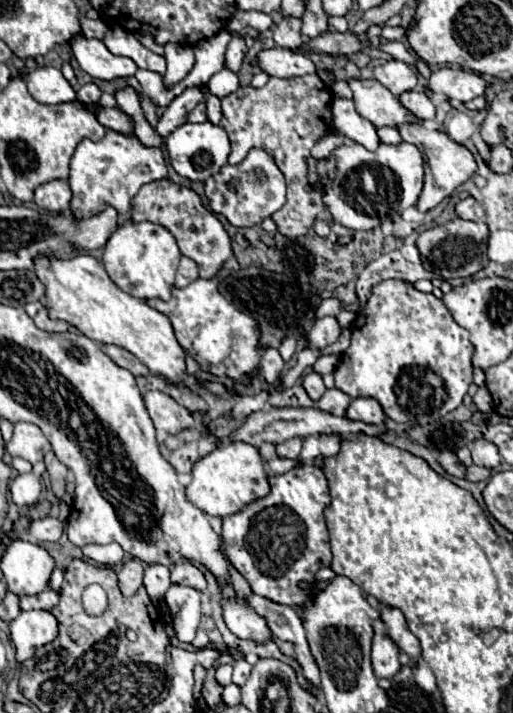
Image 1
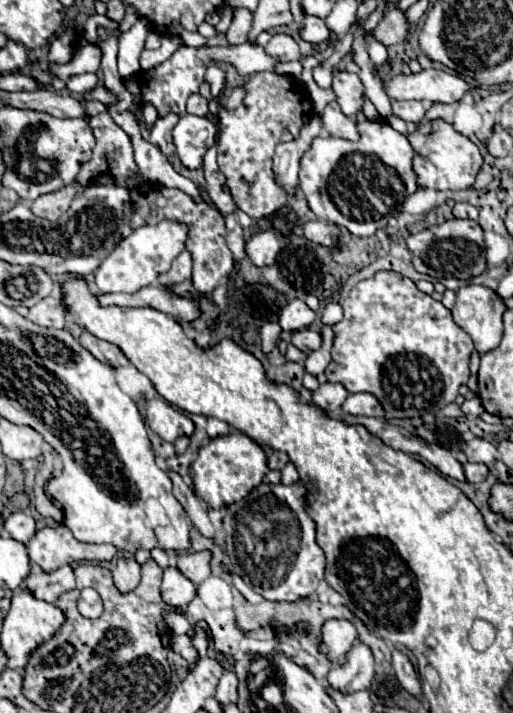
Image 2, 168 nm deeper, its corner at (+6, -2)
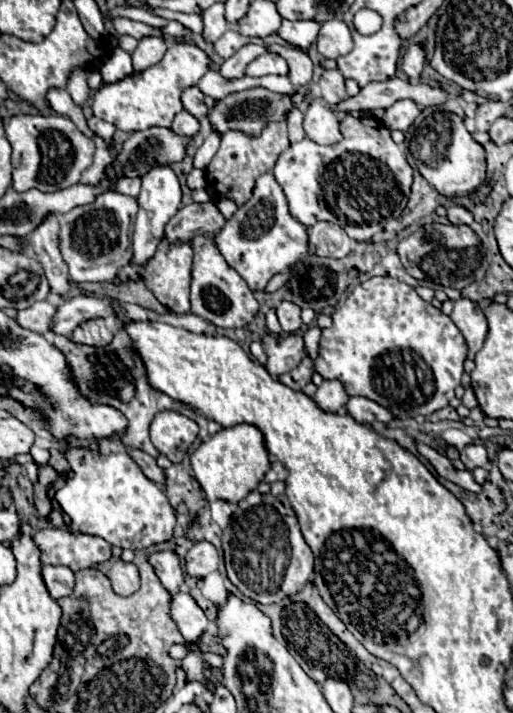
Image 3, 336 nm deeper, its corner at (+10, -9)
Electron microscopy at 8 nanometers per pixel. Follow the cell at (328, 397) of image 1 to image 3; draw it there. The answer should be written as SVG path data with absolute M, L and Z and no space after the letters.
M323 380L323 384L317 388L317 394L313 400L325 412L337 412L341 406L347 404L349 396L339 380Z

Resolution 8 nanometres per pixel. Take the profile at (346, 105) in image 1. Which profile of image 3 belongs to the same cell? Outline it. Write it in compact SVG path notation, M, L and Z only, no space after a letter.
M315 96L309 104L309 108L305 110L303 126L305 126L307 136L317 144L333 144L333 142L341 140L337 116L323 102L321 96Z

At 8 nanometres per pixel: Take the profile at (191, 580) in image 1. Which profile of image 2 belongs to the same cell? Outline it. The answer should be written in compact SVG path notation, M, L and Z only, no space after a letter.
M205 551L205 553L183 553L175 559L175 567L189 579L193 581L195 585L201 585L209 575L211 575L211 569L209 569L209 559L211 555Z

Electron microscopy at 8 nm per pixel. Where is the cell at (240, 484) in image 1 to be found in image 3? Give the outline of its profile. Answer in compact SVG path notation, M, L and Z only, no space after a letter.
M251 424L223 428L207 442L201 442L199 448L191 454L191 466L209 502L217 498L227 502L241 502L251 490L257 488L265 472L271 468L263 432Z

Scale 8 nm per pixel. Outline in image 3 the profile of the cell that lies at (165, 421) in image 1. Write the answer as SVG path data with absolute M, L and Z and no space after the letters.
M159 412L151 422L151 442L175 464L183 460L197 434L197 422L177 412Z

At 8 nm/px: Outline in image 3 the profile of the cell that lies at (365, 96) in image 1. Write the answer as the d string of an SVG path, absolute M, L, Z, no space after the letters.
M325 70L321 74L321 80L319 80L319 90L321 90L323 100L329 106L335 106L337 102L341 102L341 98L347 96L345 78L341 76L339 70Z

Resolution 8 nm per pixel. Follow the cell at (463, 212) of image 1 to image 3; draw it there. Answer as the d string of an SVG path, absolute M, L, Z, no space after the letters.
M463 206L447 208L447 218L449 218L451 224L467 224L469 226L473 222L473 214Z

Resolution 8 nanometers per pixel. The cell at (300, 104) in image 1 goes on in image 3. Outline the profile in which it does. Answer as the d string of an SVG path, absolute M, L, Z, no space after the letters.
M271 122L269 126L265 126L263 134L257 138L249 138L247 134L237 134L237 132L223 134L221 146L205 170L207 186L213 190L215 198L233 198L241 206L249 200L253 182L261 174L269 172L273 168L273 162L277 160L277 156L287 148L289 148L287 122Z

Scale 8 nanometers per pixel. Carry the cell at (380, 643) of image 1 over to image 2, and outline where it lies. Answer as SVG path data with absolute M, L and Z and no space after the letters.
M355 643L353 651L349 651L349 659L345 667L335 667L329 671L327 681L331 687L353 693L367 689L375 675L375 659L373 651L365 643Z

